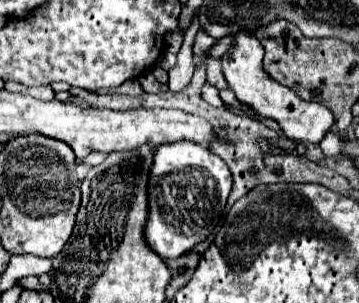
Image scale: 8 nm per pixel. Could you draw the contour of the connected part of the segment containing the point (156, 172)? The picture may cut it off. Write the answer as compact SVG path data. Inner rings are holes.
M178 141L154 149L148 189L150 217L146 223L146 241L160 257L174 259L190 253L220 225L232 189L232 173L206 145Z

